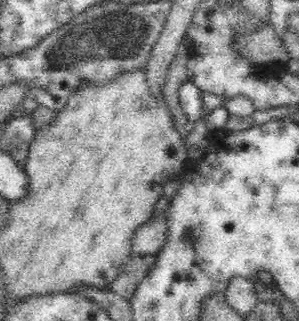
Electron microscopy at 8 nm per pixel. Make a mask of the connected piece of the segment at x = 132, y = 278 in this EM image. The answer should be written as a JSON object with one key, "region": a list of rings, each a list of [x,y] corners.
{"region":[[[133,255],[125,263],[127,271],[121,271],[119,277],[109,285],[107,291],[129,301],[135,295],[139,281],[149,273],[151,267],[155,267],[155,261],[157,261],[157,255]]]}

